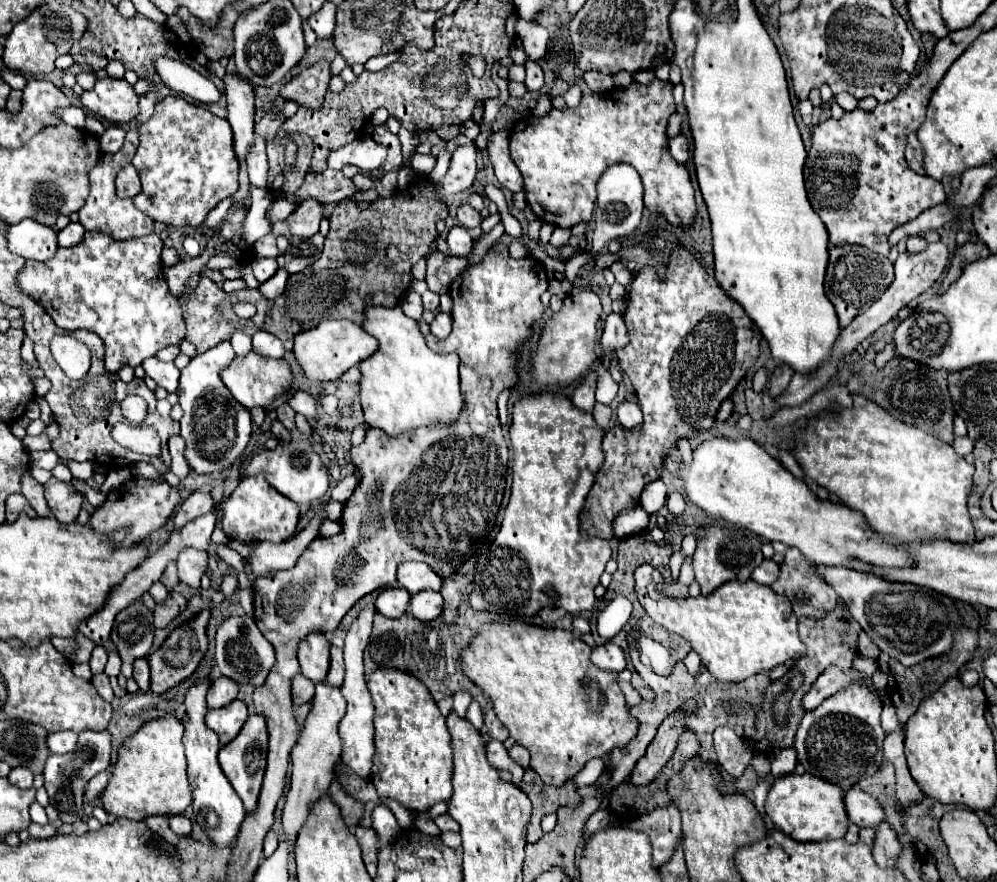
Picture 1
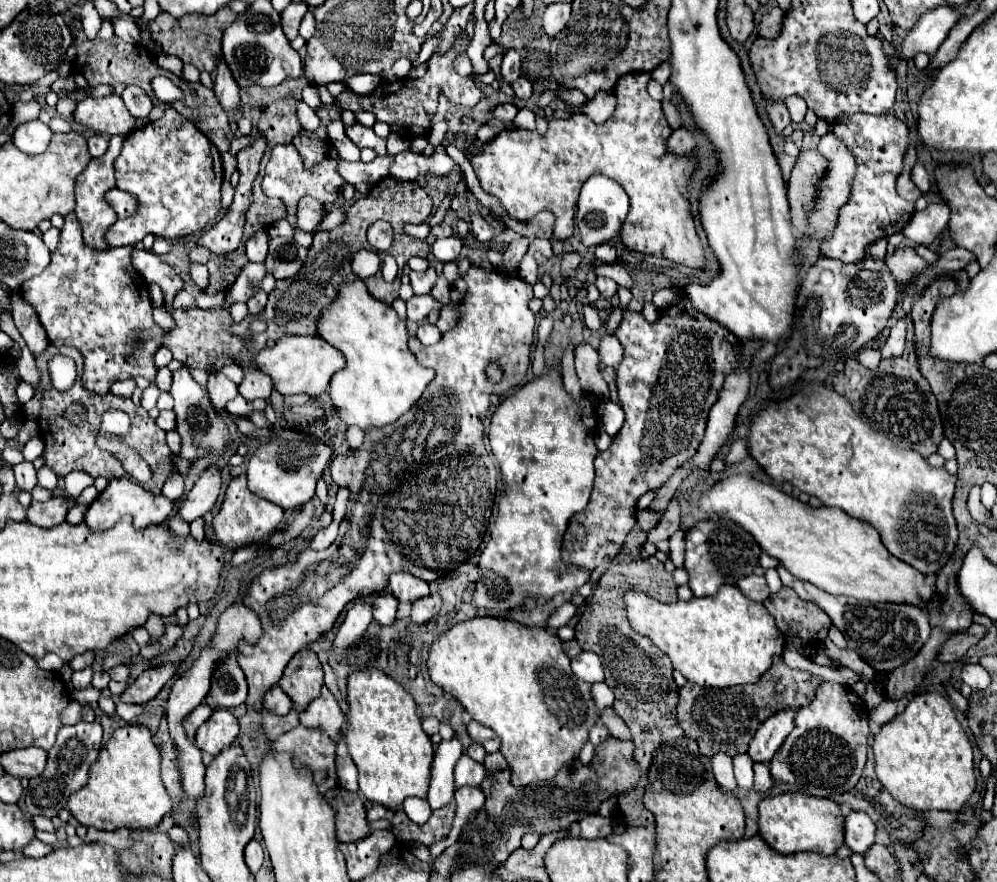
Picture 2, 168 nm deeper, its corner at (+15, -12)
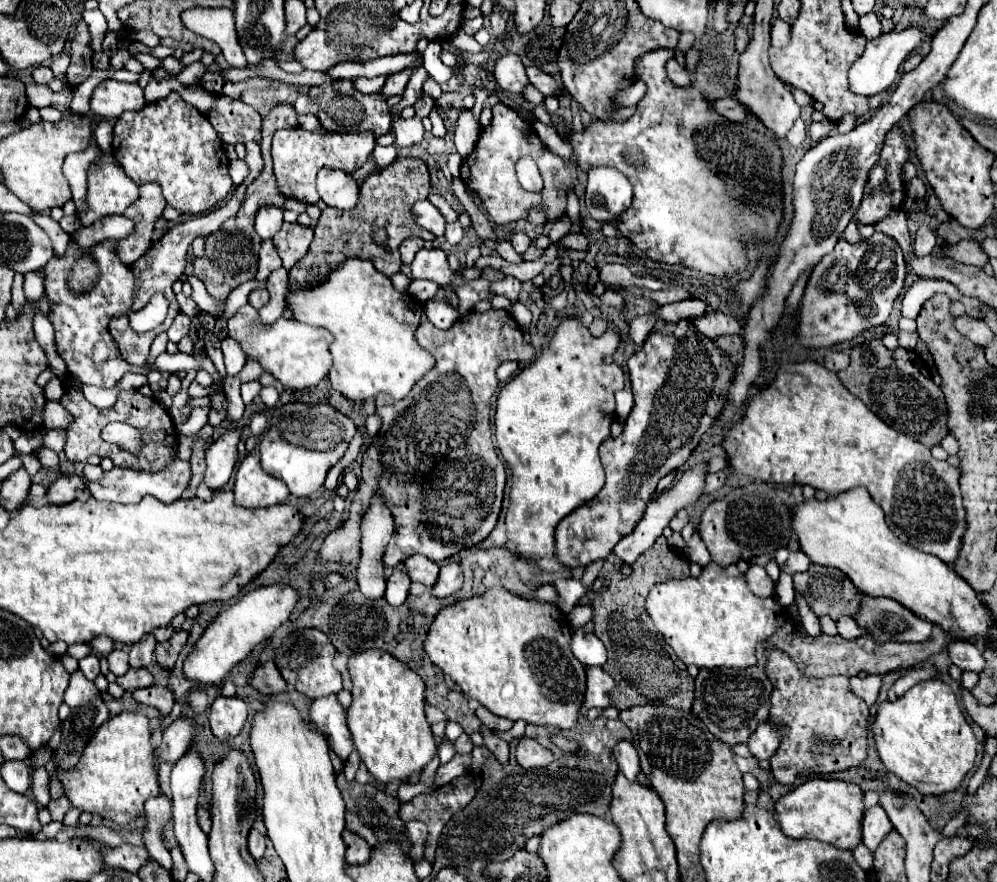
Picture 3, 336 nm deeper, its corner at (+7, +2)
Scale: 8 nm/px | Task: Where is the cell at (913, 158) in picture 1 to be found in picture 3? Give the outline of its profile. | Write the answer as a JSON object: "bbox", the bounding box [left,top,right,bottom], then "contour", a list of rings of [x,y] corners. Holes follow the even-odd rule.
{"bbox":[906,178,926,198],"contour":[[[912,178],[912,182],[906,186],[906,194],[910,198],[924,198],[926,196],[926,186],[920,178]]]}

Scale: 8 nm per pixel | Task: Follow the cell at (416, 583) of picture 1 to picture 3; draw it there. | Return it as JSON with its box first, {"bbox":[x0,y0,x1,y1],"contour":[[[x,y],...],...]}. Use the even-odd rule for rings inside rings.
{"bbox":[406,554,440,588],"contour":[[[414,554],[406,560],[406,572],[412,580],[416,582],[422,582],[426,588],[432,588],[438,580],[438,572],[440,572],[440,566],[420,554]]]}

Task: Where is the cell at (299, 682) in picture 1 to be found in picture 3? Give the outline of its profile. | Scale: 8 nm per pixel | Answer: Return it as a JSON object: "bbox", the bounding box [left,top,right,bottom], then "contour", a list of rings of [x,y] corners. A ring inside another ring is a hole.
{"bbox":[250,660,286,696],"contour":[[[272,660],[268,662],[258,662],[254,674],[252,674],[252,680],[250,684],[262,692],[262,694],[268,694],[268,696],[274,696],[274,694],[280,694],[286,690],[286,680],[280,676],[278,668],[274,666]]]}

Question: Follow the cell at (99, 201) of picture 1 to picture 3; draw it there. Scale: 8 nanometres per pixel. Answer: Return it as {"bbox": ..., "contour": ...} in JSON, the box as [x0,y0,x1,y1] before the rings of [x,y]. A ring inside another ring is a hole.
{"bbox":[78,154,138,226],"contour":[[[102,154],[88,170],[86,210],[78,220],[82,226],[90,226],[104,216],[124,214],[124,210],[136,200],[138,186],[132,184],[112,154]]]}

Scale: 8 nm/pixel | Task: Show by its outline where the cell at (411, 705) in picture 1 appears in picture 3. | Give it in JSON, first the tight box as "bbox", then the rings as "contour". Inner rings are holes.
{"bbox":[346,650,436,782],"contour":[[[368,650],[348,660],[352,704],[346,710],[354,746],[378,782],[418,776],[436,754],[436,740],[424,716],[424,680],[388,652]]]}

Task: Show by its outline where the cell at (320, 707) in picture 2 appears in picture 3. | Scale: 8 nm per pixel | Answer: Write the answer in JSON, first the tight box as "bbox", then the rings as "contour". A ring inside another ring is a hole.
{"bbox":[310,694,354,762],"contour":[[[334,694],[312,702],[310,722],[314,722],[316,728],[328,738],[330,750],[342,762],[346,762],[350,752],[354,750],[354,742],[352,742],[350,730],[346,726],[346,710],[340,706],[340,702],[336,700]]]}

